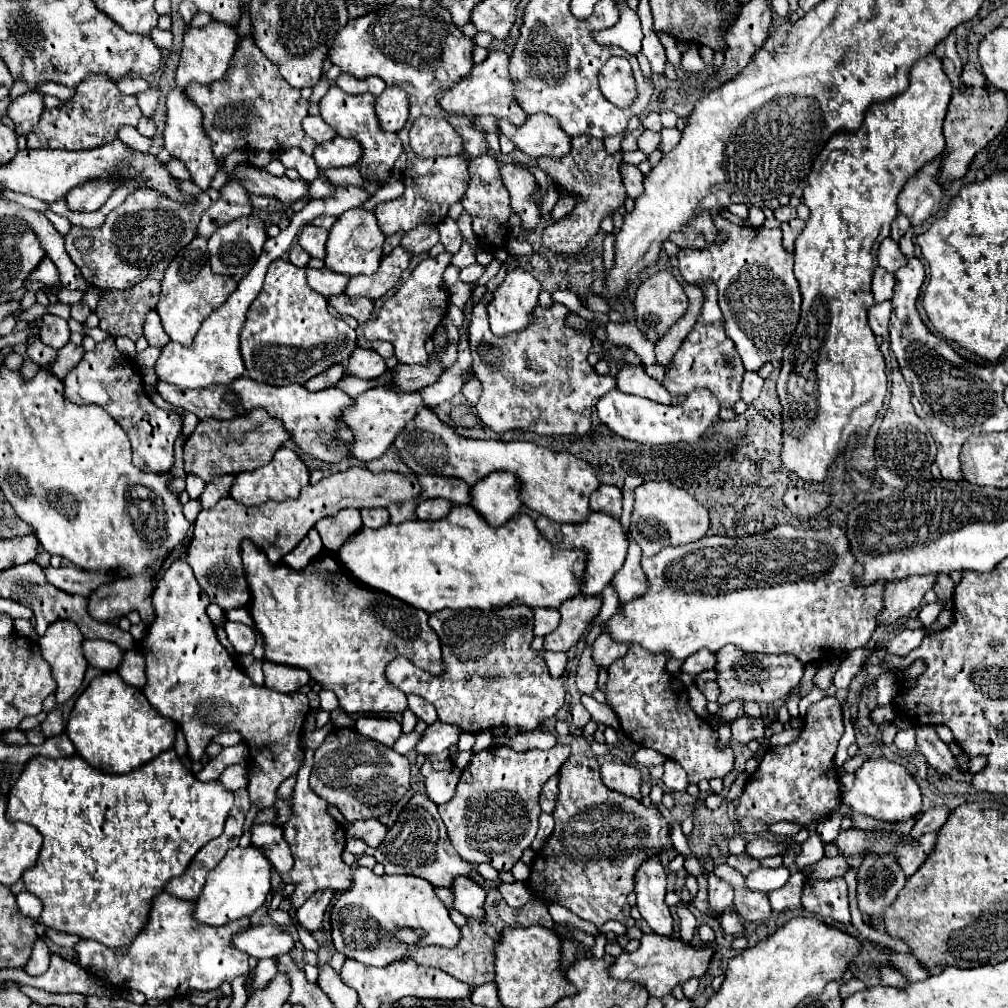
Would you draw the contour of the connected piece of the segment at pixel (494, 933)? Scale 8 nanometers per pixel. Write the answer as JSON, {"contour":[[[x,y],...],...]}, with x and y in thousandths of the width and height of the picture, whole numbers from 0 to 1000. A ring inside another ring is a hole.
{"contour":[[[491,881],[483,883],[483,891],[481,891],[481,899],[479,901],[481,901],[481,909],[477,913],[463,909],[463,917],[457,921],[457,933],[455,933],[455,937],[451,940],[416,940],[416,942],[404,944],[400,948],[400,952],[408,950],[414,956],[438,960],[443,966],[447,966],[449,970],[465,976],[467,980],[473,980],[477,976],[487,974],[489,968],[491,968],[489,950],[487,950],[487,938],[491,937],[491,931],[495,929],[495,923],[499,923],[503,919],[513,919],[513,917],[507,915],[507,901],[495,889],[495,885],[491,885]]]}

